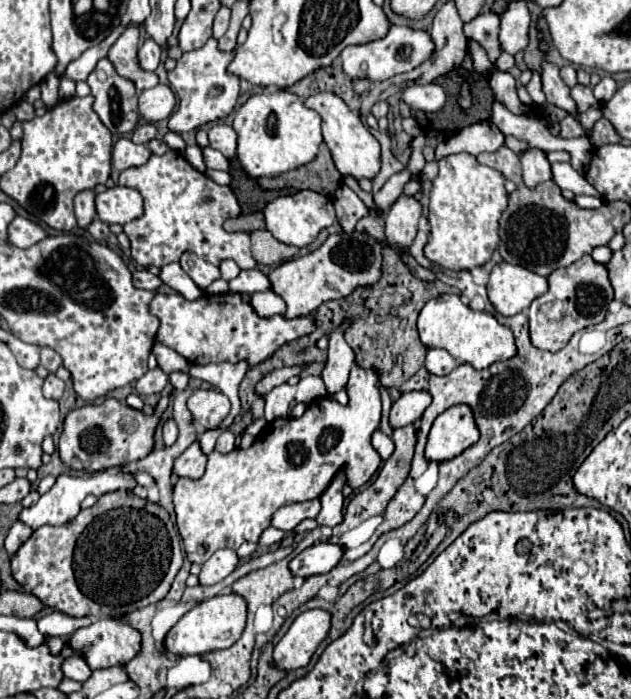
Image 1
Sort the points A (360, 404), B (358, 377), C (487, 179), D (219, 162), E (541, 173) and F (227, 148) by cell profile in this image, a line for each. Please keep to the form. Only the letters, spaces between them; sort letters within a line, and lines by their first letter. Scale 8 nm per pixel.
A B
C
D
E
F

